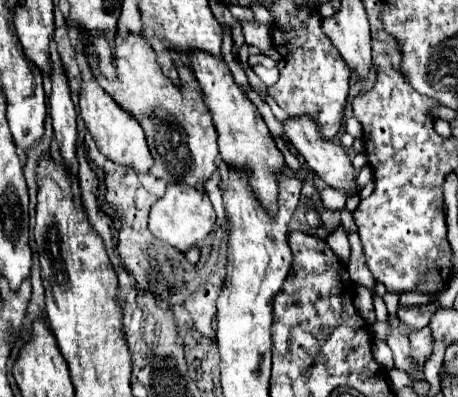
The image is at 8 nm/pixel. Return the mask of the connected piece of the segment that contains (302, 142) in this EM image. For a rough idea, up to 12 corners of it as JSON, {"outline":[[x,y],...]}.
{"outline":[[288,118],[286,138],[332,188],[360,194],[340,144],[310,118]]}

